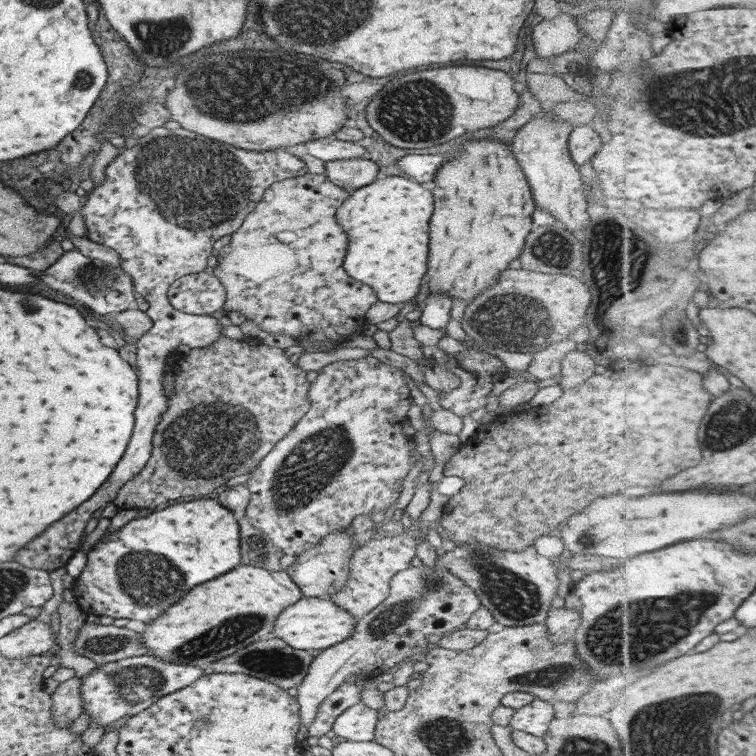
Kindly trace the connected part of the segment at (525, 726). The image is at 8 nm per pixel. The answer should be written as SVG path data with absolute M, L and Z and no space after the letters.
M534 698L529 704L513 711L508 725L512 729L536 737L543 737L548 722L554 718L553 714L551 703Z

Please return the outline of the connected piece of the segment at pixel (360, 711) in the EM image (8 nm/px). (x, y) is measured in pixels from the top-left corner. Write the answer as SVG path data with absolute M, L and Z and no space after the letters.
M357 703L343 710L335 718L330 729L345 741L371 741L376 720L377 711L375 709L363 703Z

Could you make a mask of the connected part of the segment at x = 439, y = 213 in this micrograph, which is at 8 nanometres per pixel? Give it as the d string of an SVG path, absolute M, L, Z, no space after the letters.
M490 138L484 140L464 140L463 144L457 144L457 152L455 156L451 156L443 166L439 166L439 170L433 174L433 184L435 188L431 190L433 194L433 214L429 218L429 262L427 262L427 286L429 292L437 292L452 298L458 298L470 302L470 300L477 296L483 289L490 287L496 283L496 278L503 270L508 269L510 261L519 256L520 250L523 248L525 237L529 234L533 223L531 222L531 212L535 210L533 200L531 199L531 192L525 178L523 178L523 172L517 164L517 160L513 158L509 146L503 144L503 142L497 142Z

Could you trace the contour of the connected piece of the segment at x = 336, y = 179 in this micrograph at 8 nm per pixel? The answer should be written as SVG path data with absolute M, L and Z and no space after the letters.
M349 158L349 160L335 160L325 162L324 175L335 186L340 186L347 193L359 190L359 187L368 185L379 168L368 158Z

